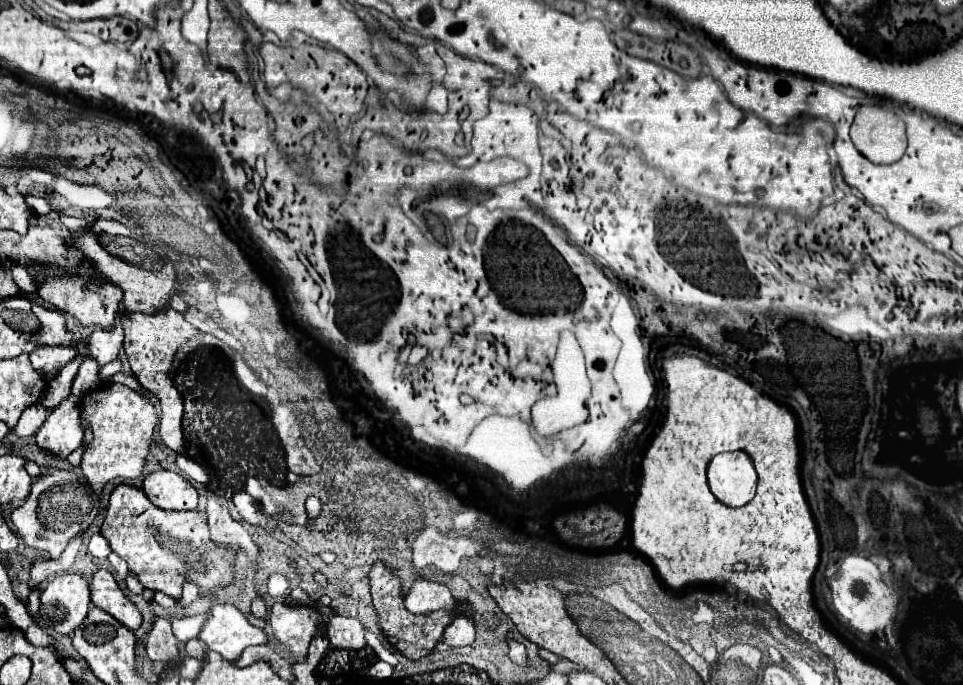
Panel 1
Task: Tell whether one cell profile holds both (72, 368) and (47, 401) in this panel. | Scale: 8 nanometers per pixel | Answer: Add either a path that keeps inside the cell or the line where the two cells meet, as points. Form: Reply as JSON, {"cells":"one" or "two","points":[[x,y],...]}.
{"cells":"one","points":[[50,401]]}

